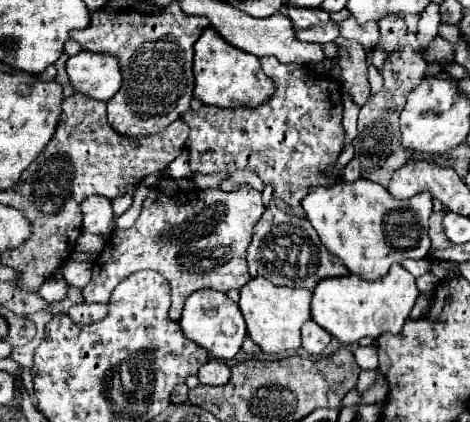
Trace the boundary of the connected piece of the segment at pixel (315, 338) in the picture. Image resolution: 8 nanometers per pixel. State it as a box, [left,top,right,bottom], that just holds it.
[302,321,332,355]

